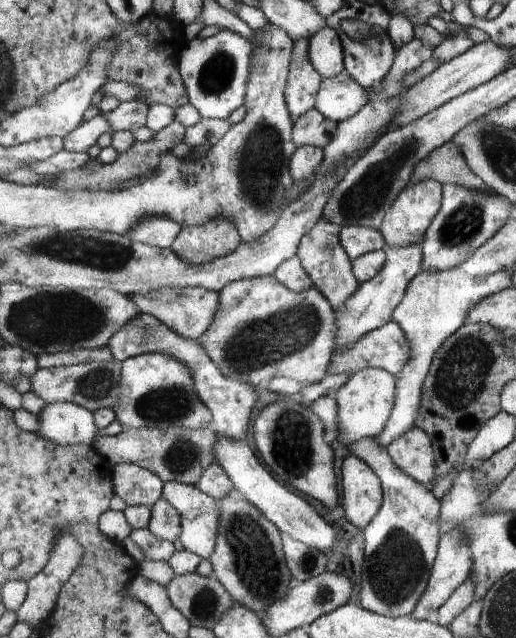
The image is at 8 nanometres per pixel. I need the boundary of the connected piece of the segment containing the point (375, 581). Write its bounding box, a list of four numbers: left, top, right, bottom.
[347,438,442,618]

